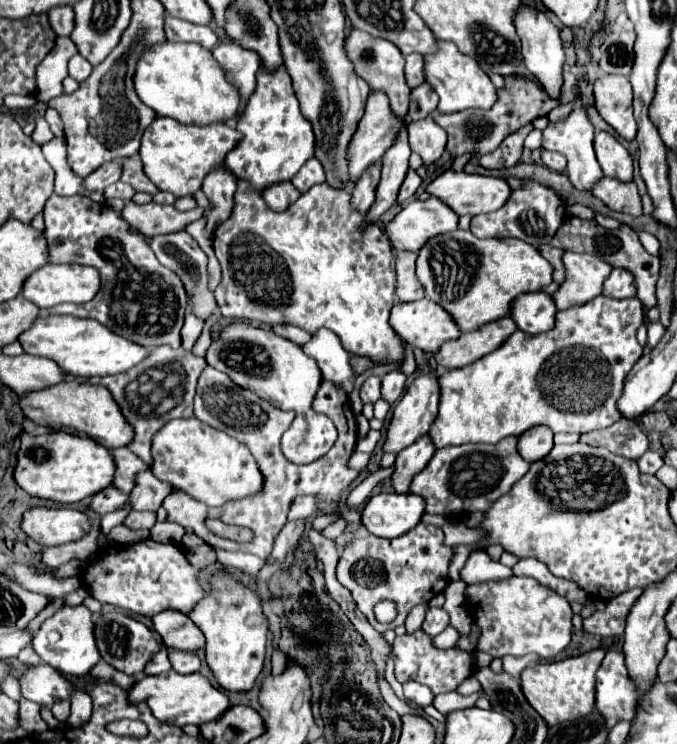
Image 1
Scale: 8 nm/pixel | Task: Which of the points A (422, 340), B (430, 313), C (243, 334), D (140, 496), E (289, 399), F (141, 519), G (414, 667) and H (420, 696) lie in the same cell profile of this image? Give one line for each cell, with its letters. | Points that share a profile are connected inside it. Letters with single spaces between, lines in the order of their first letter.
A B
C E
D
F
G
H

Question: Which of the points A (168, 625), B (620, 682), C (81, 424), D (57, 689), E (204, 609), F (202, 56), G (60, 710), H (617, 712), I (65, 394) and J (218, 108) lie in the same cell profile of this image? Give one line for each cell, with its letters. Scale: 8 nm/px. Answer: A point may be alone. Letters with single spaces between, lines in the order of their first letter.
A
B H
C I
D
E
F J
G

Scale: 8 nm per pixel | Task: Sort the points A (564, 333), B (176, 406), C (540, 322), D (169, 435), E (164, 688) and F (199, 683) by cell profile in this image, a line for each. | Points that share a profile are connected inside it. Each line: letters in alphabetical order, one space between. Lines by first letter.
A
B
C
D
E F

